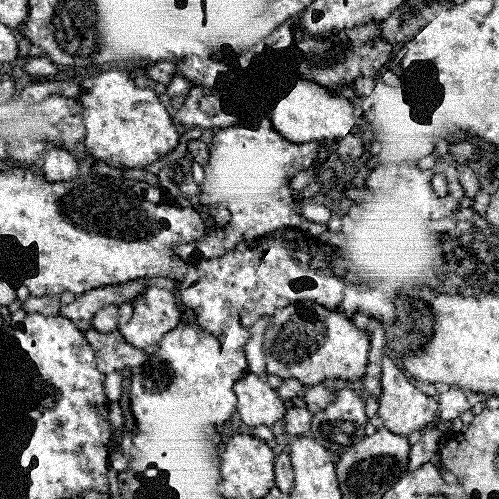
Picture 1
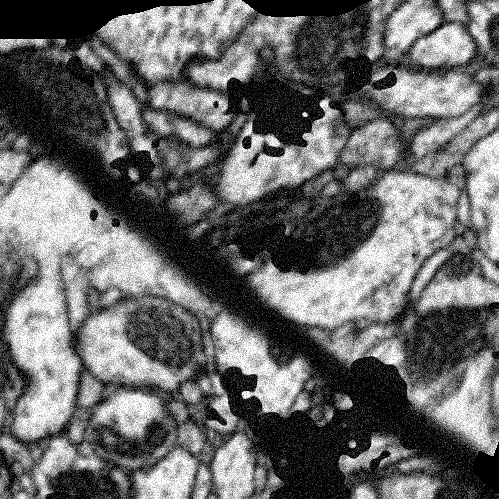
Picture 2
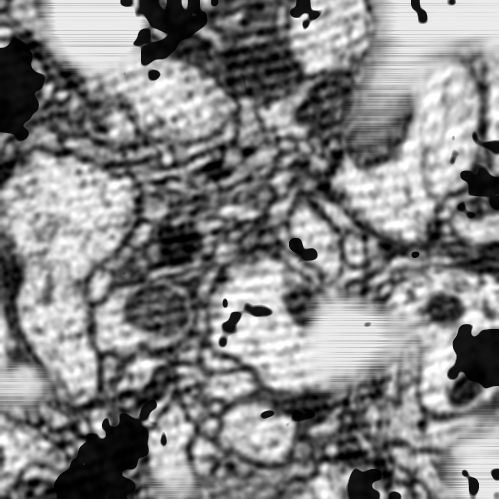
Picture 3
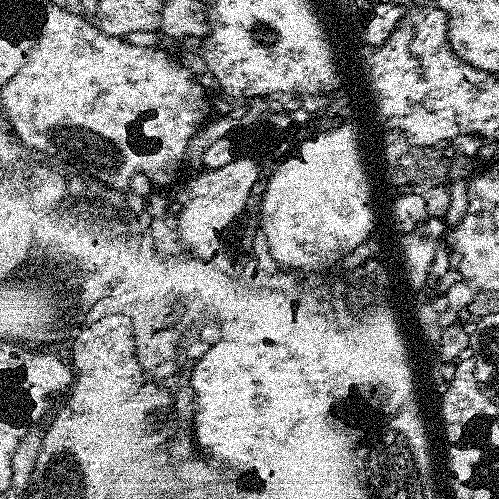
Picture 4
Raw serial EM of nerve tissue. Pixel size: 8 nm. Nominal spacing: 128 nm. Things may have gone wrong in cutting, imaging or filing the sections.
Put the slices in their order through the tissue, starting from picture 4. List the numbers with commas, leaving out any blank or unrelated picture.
4, 3, 2, 1

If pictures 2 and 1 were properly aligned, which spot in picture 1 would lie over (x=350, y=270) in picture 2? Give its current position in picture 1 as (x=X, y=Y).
(x=73, y=243)

